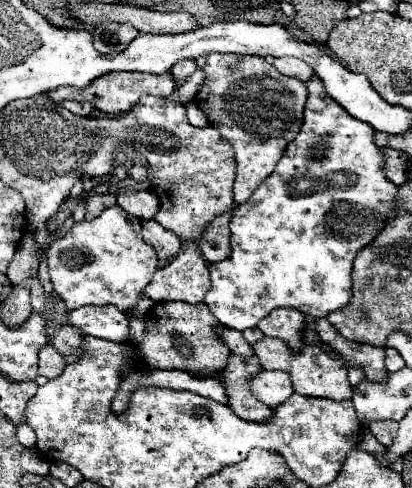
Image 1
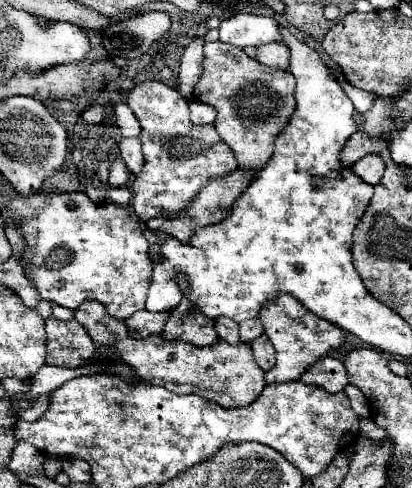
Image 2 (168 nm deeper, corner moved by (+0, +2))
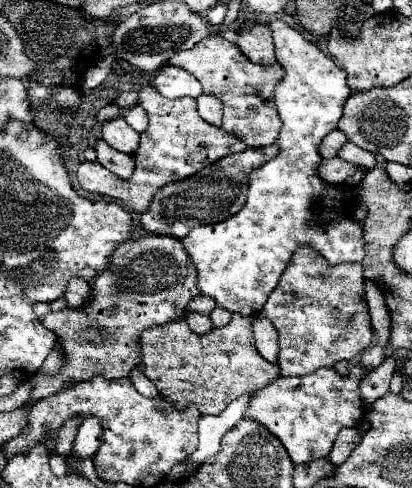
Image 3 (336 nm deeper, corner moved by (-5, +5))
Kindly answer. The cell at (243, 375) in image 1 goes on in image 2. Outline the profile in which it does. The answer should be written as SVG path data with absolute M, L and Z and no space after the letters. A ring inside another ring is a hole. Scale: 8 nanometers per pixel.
M84 301L74 311L74 319L84 325L92 341L110 347L114 353L118 353L144 383L162 385L178 395L196 393L228 409L250 405L264 389L264 371L256 363L248 343L228 345L226 341L218 341L210 347L196 347L184 341L166 341L162 335L132 339L128 335L126 325L110 317L98 301Z

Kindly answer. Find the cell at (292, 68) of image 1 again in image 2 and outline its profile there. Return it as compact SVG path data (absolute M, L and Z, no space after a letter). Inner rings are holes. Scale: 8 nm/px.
M268 43L258 49L256 59L274 69L288 69L290 55L288 55L288 47L280 45L280 43Z

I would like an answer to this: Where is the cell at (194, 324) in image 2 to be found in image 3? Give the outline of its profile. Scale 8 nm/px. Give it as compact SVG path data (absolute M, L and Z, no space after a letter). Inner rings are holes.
M197 312L187 314L187 324L195 334L207 334L213 328L211 318L205 316L205 314L197 314Z

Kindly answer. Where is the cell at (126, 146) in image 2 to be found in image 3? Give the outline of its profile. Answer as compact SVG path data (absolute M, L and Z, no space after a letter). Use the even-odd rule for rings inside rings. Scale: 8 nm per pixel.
M121 116L103 124L103 140L123 154L133 154L139 146L139 132L135 132Z

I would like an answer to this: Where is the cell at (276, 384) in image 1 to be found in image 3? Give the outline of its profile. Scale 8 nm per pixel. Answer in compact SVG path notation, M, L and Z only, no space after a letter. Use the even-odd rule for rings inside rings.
M297 248L277 290L271 292L263 306L263 314L279 332L279 368L283 376L311 374L317 368L351 360L371 346L373 330L363 280L361 264L331 266L313 248Z

